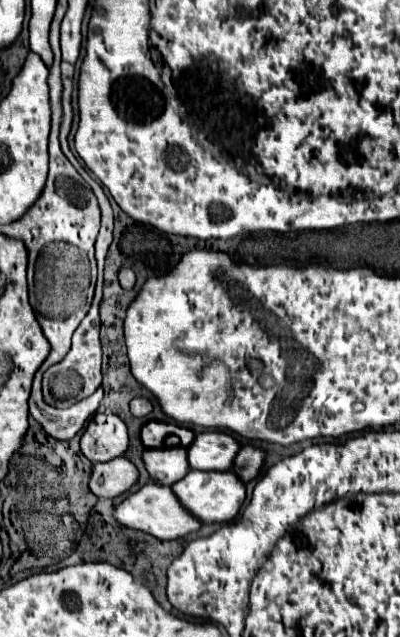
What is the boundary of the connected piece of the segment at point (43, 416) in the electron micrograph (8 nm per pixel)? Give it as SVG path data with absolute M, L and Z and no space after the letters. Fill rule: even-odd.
M36 375L30 395L30 415L44 427L44 431L50 437L68 441L84 427L86 419L96 413L103 397L104 390L100 386L93 395L74 403L70 409L54 409L48 403L44 403L42 375Z

